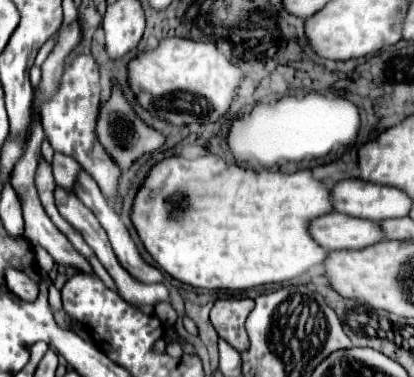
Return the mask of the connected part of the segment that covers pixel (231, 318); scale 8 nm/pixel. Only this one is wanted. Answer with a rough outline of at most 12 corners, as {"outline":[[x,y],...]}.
{"outline":[[252,298],[216,300],[210,322],[238,352],[248,348],[244,322]]}

